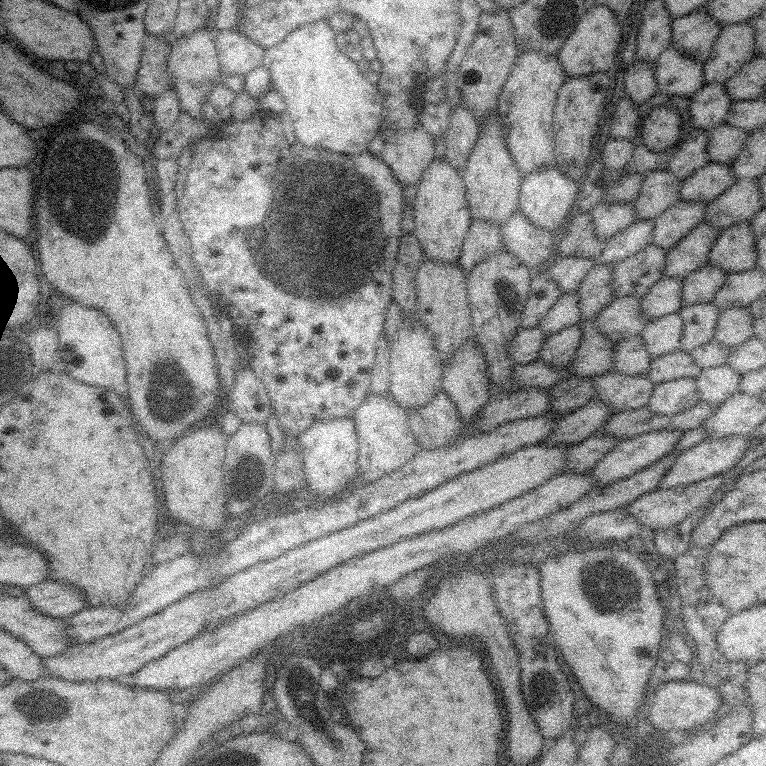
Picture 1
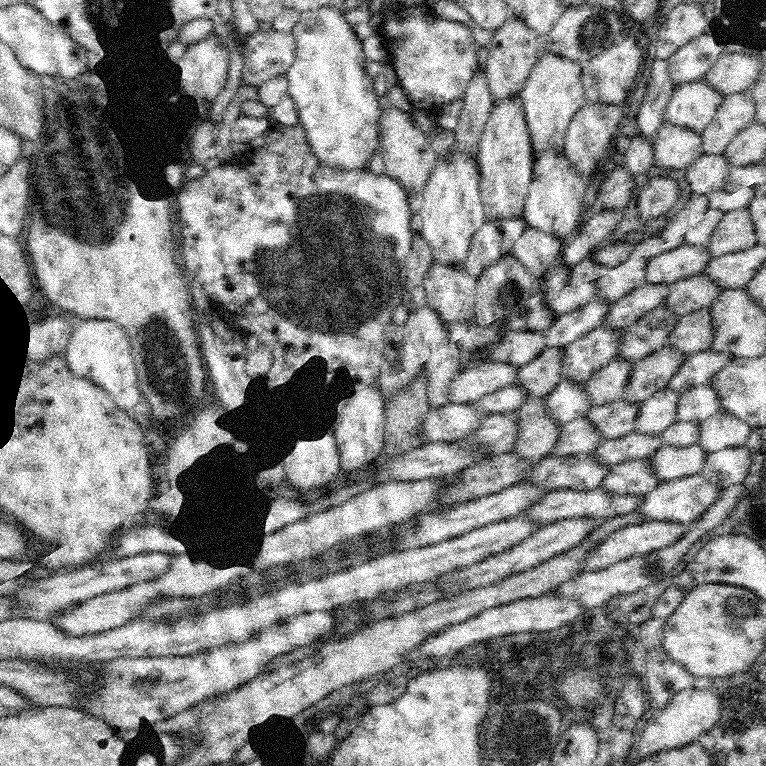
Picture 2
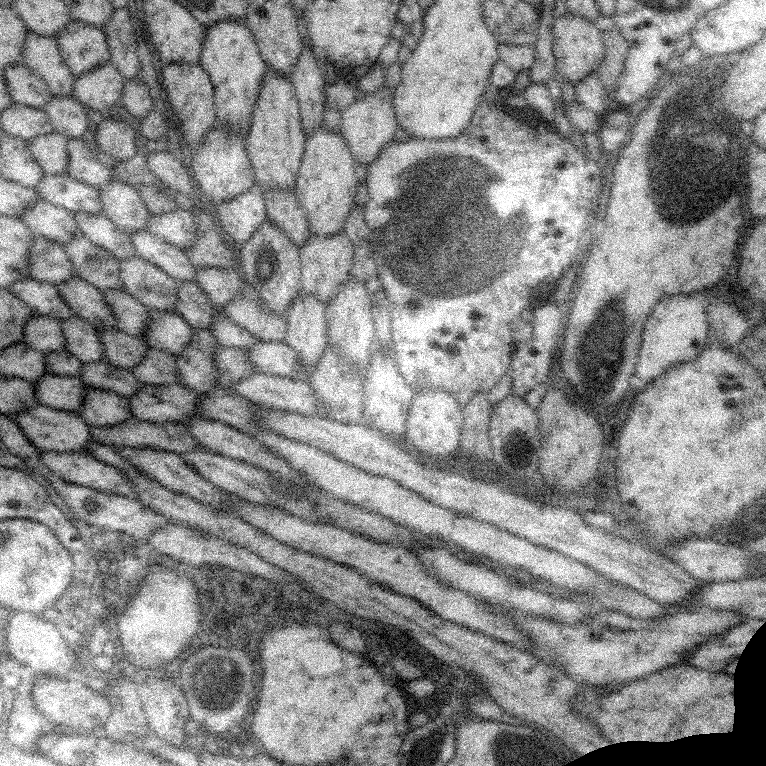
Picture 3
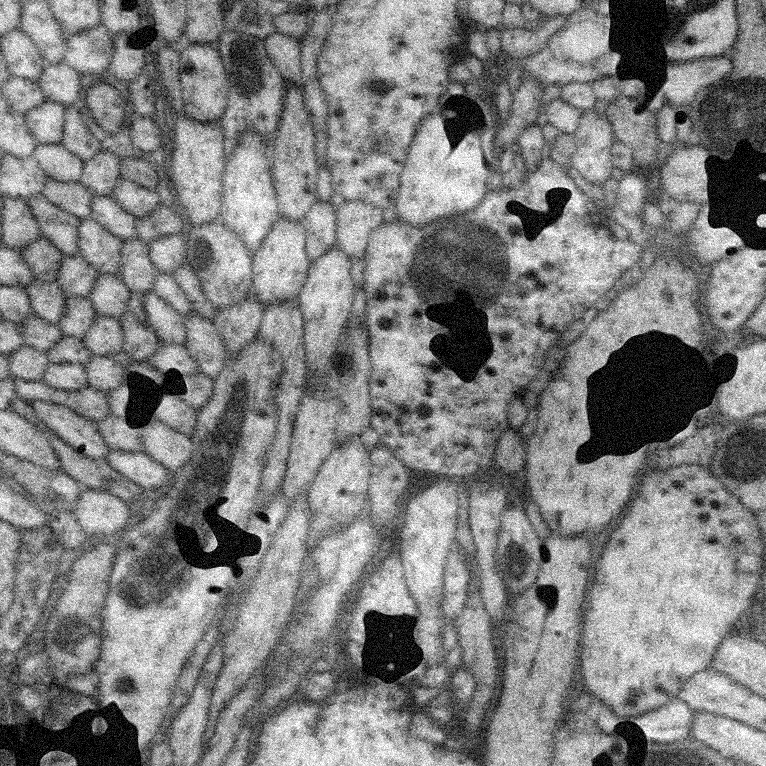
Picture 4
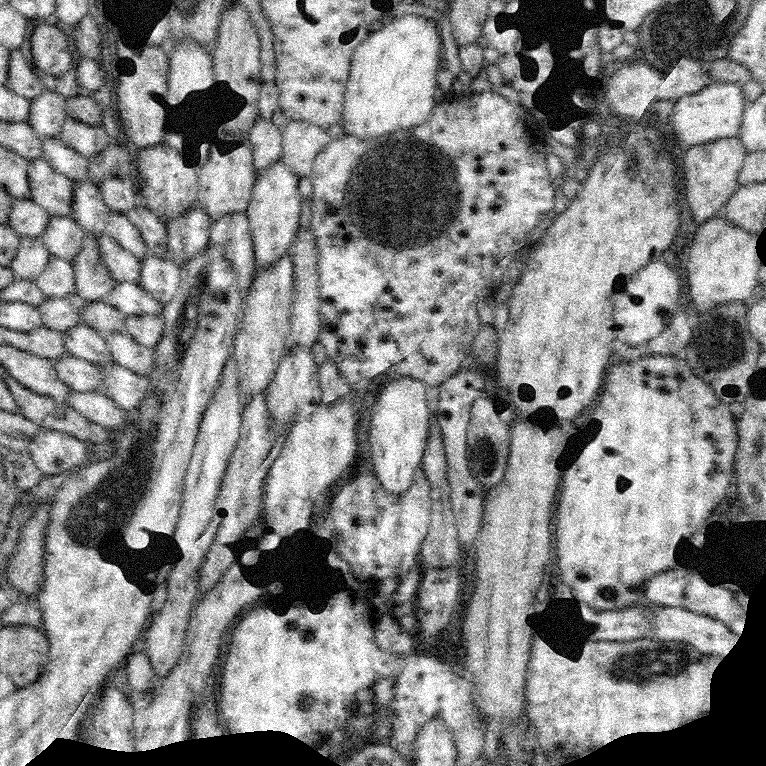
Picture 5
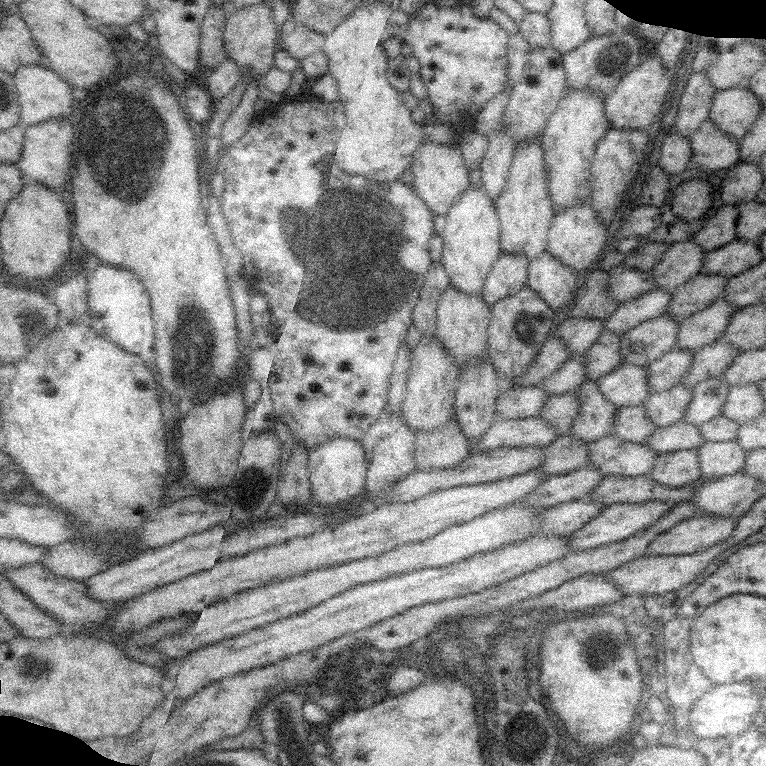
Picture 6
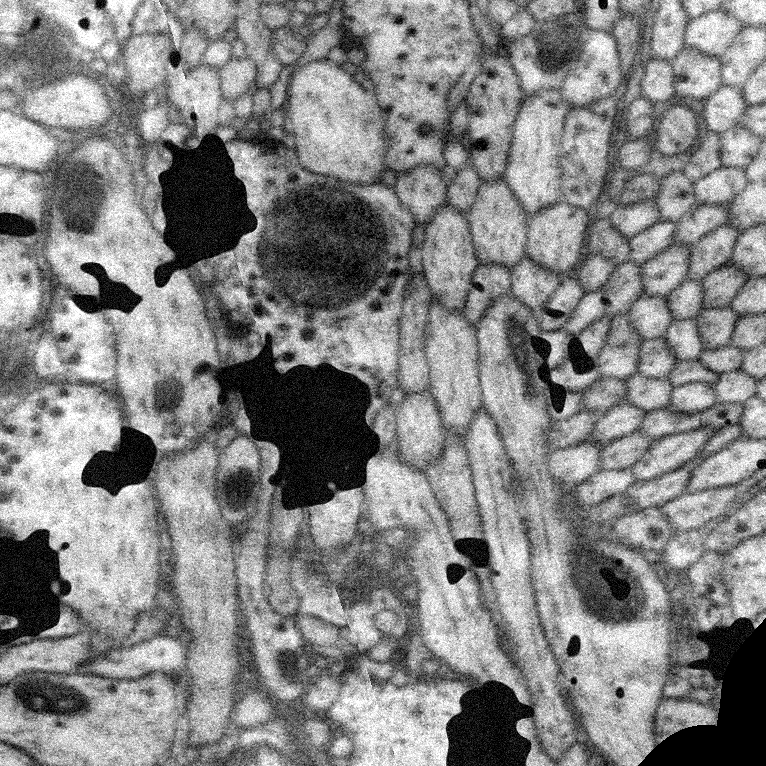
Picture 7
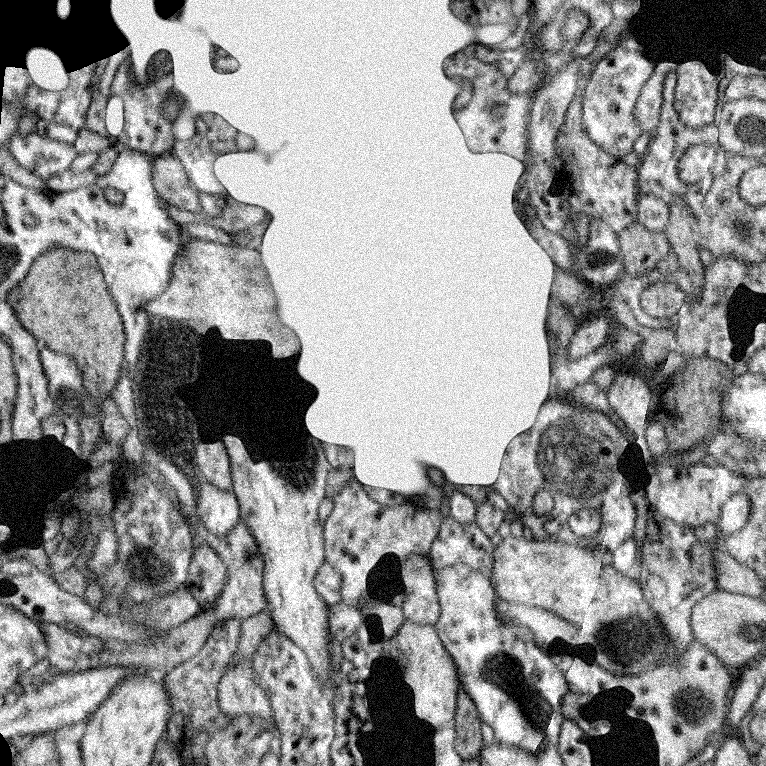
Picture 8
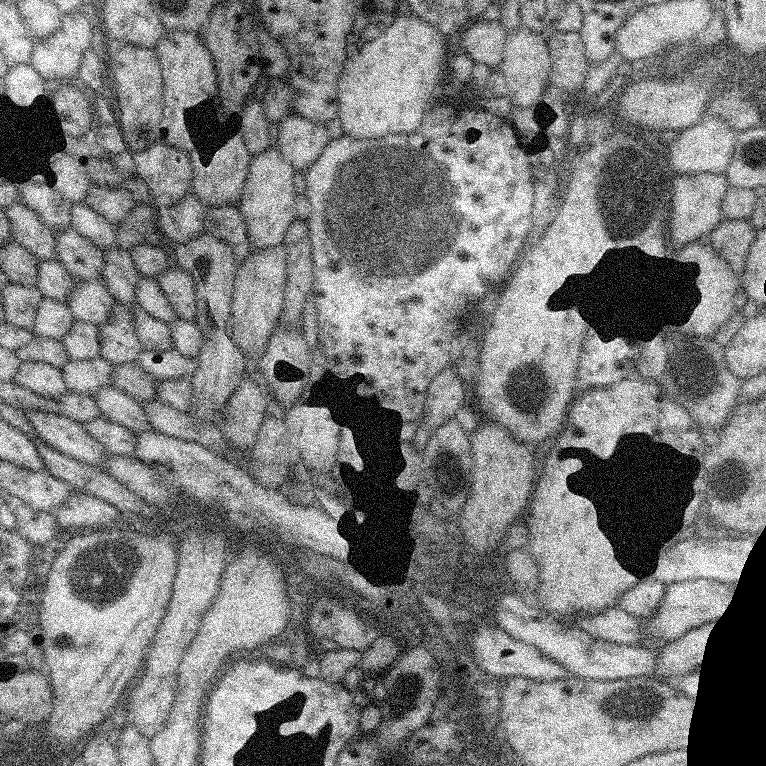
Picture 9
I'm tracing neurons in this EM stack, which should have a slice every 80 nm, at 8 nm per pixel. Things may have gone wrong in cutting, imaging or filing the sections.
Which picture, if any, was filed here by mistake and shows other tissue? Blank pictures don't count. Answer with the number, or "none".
8

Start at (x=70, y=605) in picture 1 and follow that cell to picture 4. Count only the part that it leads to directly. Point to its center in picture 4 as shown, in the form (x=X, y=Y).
(x=746, y=660)

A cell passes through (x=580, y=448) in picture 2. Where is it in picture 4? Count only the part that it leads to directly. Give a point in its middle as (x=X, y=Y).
(x=105, y=336)

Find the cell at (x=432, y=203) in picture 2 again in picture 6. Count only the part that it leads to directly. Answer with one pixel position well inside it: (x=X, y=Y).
(x=471, y=237)

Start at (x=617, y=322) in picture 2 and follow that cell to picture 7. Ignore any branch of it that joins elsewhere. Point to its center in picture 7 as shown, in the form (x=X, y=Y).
(x=702, y=217)

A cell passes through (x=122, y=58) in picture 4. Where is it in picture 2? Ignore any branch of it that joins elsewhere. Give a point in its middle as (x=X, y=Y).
(x=640, y=156)

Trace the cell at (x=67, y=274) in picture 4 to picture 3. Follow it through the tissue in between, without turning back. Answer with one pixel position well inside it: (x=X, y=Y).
(x=129, y=314)

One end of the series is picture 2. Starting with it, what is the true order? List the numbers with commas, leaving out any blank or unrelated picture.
2, 3, 6, 1, 9, 7, 5, 4

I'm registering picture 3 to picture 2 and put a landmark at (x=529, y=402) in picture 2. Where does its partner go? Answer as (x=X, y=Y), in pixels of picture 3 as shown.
(x=219, y=342)

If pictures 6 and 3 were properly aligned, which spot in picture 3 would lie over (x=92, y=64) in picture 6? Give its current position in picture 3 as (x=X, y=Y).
(x=728, y=100)

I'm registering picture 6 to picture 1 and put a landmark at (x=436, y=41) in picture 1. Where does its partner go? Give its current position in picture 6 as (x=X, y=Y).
(x=483, y=85)

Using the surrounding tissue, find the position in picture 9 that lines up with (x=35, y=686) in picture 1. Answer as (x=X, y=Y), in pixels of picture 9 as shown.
(x=645, y=683)

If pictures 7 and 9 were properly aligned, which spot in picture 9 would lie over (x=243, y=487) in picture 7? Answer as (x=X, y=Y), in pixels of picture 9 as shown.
(x=445, y=483)

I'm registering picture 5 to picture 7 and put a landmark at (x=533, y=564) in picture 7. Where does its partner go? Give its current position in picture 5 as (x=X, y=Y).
(x=175, y=497)

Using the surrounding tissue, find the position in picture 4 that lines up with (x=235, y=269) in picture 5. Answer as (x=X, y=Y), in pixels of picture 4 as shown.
(x=290, y=338)

